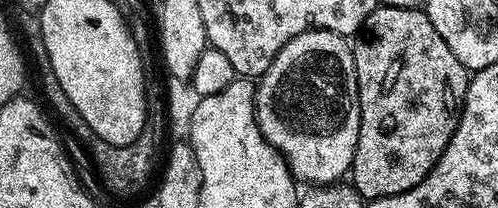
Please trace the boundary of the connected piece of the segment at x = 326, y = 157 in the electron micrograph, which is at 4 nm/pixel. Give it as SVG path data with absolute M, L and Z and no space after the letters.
M313 30L286 42L256 84L256 121L297 181L305 180L308 186L343 181L352 167L360 133L358 78L345 37Z

